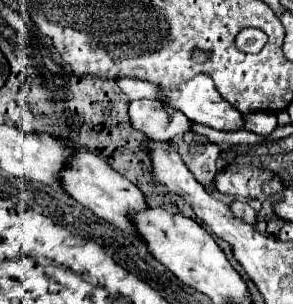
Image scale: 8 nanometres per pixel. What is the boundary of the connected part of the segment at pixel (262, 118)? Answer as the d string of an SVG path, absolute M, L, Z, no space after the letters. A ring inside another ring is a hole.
M257 111L257 113L247 113L245 115L245 131L257 133L261 137L267 137L275 131L277 127L277 117L273 113L265 113L265 111Z

